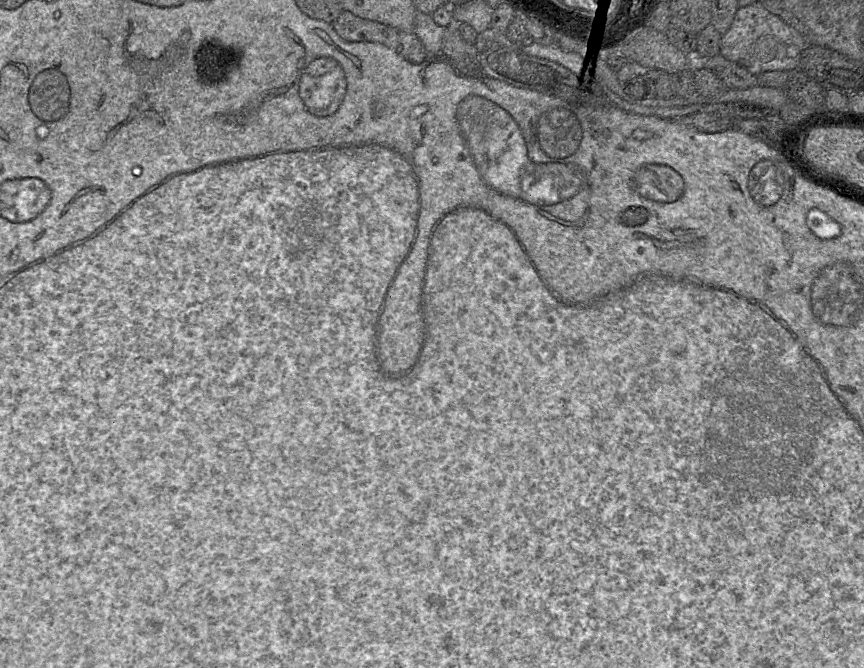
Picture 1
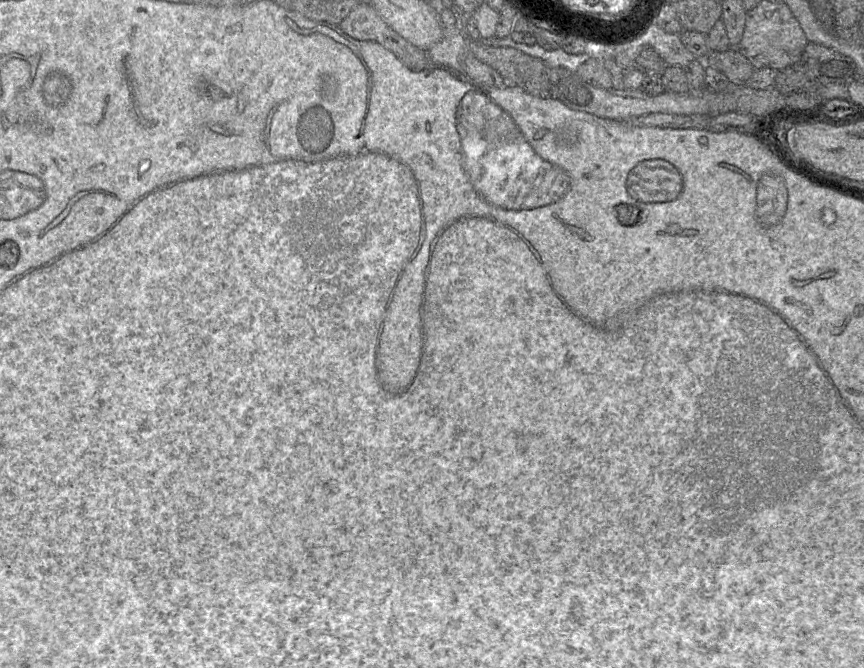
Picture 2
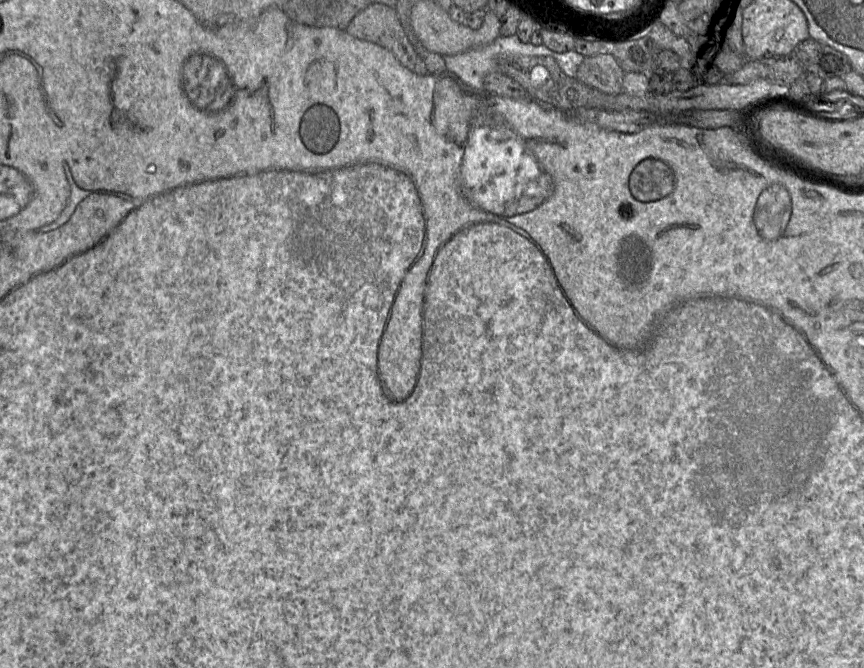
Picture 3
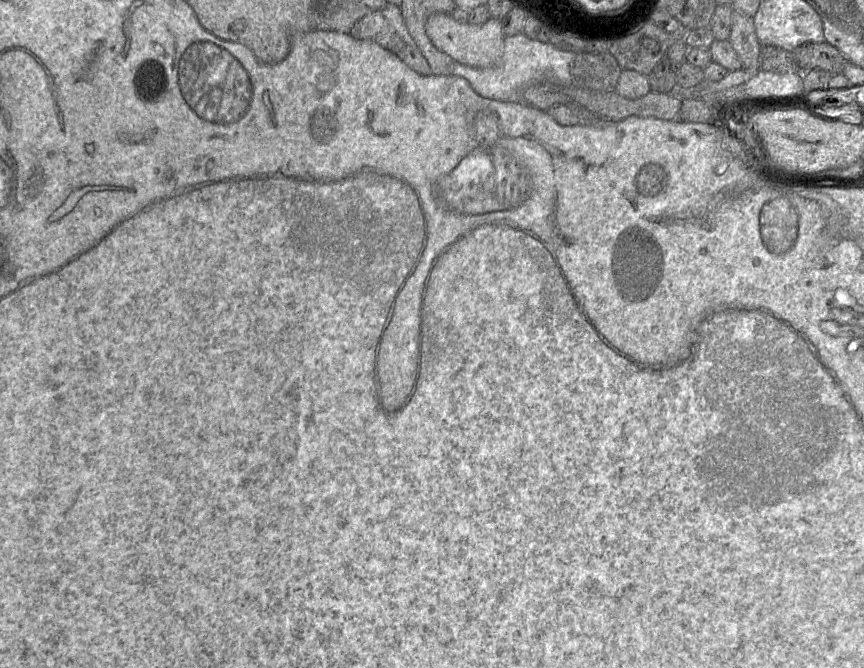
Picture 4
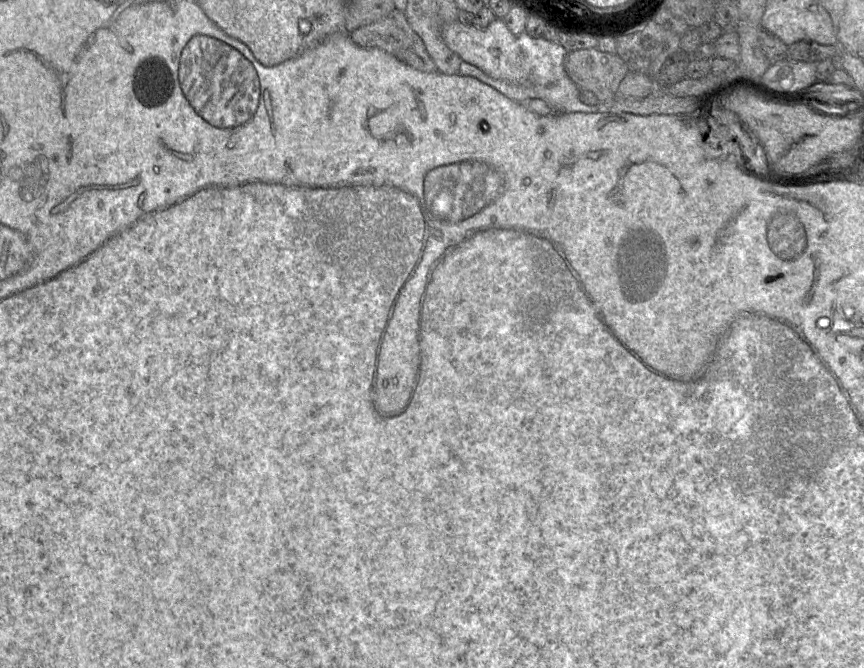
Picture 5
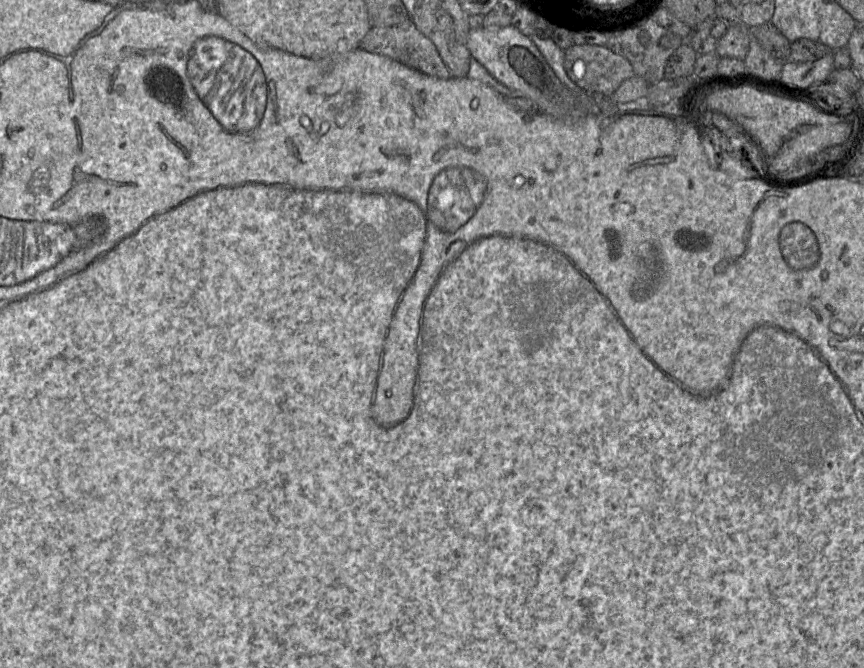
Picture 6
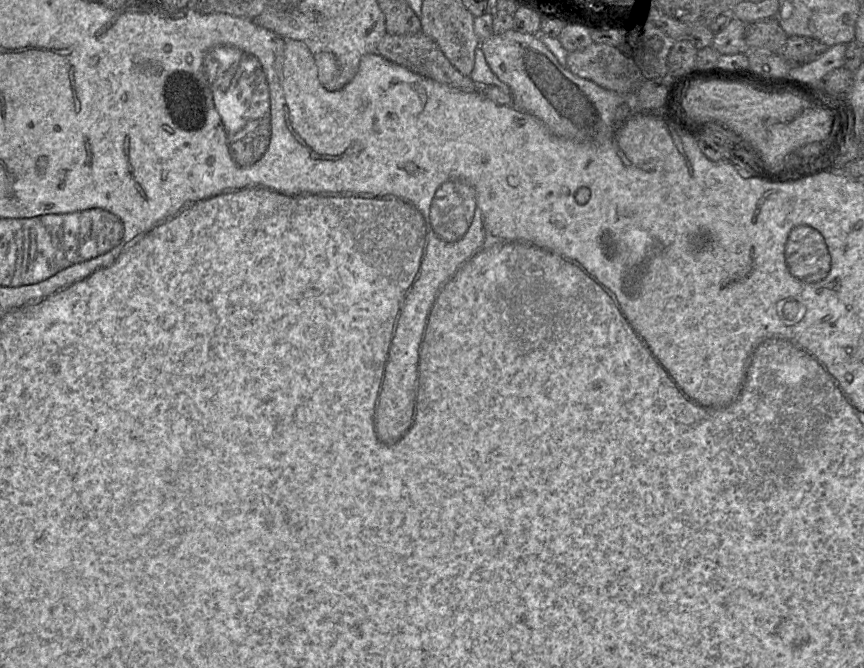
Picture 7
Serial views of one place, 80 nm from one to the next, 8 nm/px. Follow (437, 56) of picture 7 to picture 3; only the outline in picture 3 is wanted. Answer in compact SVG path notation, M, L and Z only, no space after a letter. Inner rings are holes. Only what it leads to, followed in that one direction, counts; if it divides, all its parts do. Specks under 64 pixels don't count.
M380 2L370 3L352 19L346 31L389 49L411 71L421 75L428 73L394 6Z

